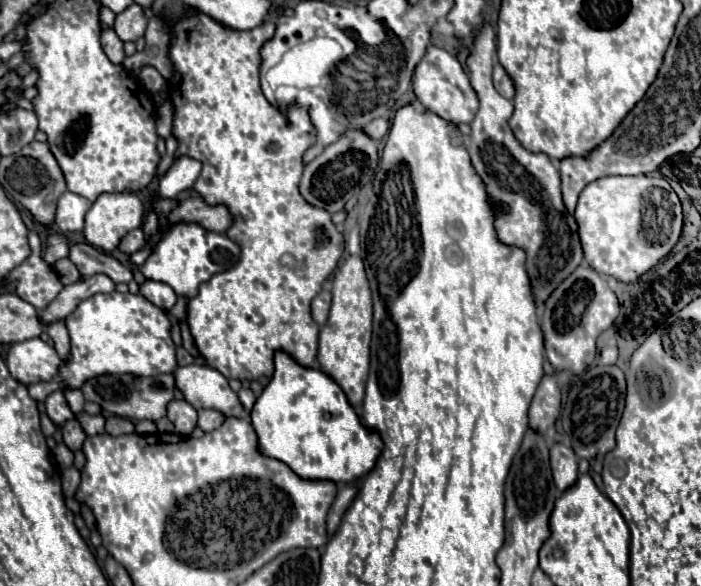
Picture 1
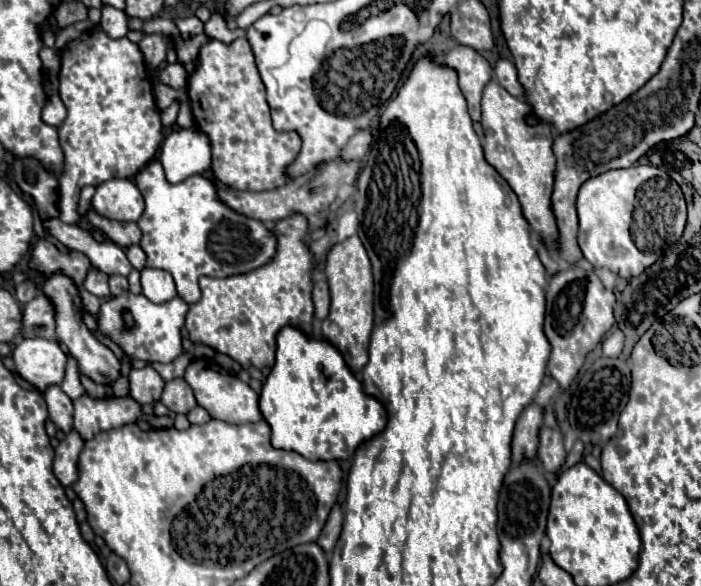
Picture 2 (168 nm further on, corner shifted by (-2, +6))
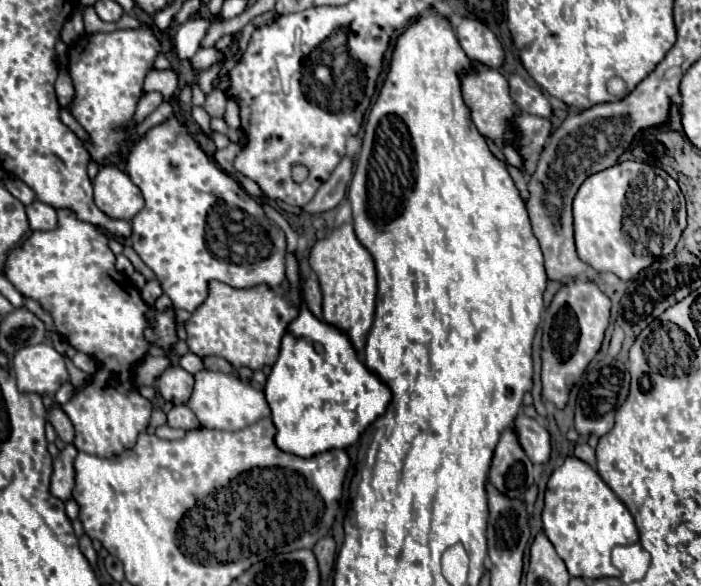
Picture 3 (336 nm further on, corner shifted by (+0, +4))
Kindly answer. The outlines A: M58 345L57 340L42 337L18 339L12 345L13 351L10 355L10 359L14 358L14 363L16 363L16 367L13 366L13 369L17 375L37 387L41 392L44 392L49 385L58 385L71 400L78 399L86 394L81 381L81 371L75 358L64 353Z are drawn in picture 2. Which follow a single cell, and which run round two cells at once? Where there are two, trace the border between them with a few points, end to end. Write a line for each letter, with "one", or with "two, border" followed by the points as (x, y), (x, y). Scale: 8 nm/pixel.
A: two, border (67, 354), (64, 376), (60, 385)

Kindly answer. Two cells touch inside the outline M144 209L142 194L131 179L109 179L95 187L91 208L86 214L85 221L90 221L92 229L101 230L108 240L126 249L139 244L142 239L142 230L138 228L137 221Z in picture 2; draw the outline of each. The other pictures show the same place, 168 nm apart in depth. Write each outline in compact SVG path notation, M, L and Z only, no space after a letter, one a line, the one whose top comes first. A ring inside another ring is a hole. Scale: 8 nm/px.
M109 179L95 187L91 208L105 219L137 222L144 212L145 203L131 179Z
M90 208L86 214L86 222L92 223L92 229L98 229L105 234L108 240L113 241L124 249L139 244L142 239L142 230L138 228L137 222L120 222L105 219Z

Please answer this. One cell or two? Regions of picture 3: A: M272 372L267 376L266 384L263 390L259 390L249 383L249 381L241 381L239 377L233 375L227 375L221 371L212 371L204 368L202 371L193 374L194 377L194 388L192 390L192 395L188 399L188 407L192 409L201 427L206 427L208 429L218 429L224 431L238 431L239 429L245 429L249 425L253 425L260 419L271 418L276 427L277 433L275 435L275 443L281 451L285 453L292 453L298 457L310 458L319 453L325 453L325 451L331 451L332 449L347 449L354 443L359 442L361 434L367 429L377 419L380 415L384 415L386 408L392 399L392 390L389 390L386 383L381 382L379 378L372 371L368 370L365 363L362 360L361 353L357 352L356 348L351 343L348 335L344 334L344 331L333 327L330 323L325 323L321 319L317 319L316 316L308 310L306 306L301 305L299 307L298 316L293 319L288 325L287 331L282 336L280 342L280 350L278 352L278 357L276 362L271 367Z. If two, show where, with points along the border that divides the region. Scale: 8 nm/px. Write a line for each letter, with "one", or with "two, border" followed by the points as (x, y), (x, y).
A: two, border (263, 390), (267, 404), (271, 417)

